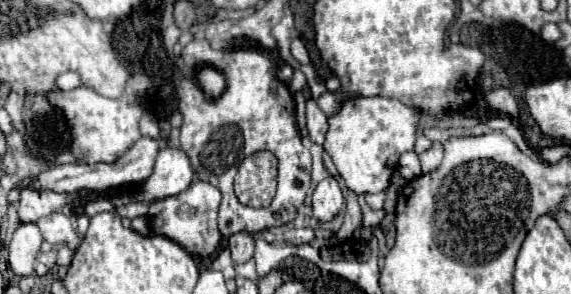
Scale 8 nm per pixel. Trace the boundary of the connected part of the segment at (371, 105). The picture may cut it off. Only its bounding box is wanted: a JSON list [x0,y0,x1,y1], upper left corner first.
[325,98,421,195]

